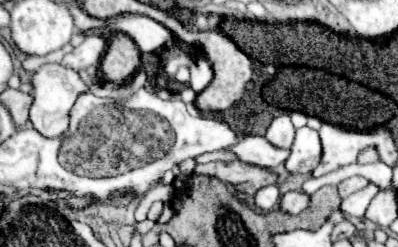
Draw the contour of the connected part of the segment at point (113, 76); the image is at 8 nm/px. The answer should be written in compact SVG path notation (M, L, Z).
M114 34L108 42L106 54L100 62L100 72L104 82L126 84L140 66L140 52L134 40L126 34Z

